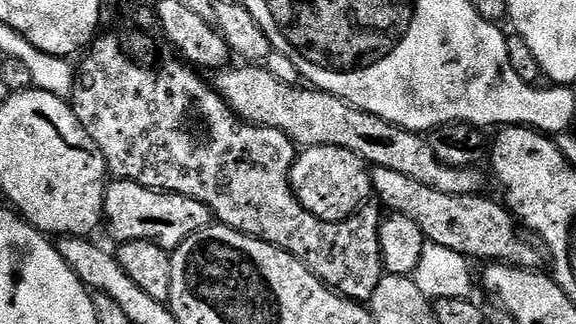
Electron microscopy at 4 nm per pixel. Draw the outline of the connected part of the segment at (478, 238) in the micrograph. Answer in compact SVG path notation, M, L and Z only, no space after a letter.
M374 167L371 173L372 189L376 197L379 196L386 205L385 208L413 218L421 226L428 241L436 243L437 246L449 246L449 250L457 250L457 254L468 258L476 256L483 260L482 262L506 262L512 266L530 269L538 265L535 263L539 260L540 249L519 241L520 229L513 223L508 209L500 201L499 205L497 201L483 196L484 194L441 194L441 190L425 186L408 175L385 167Z

